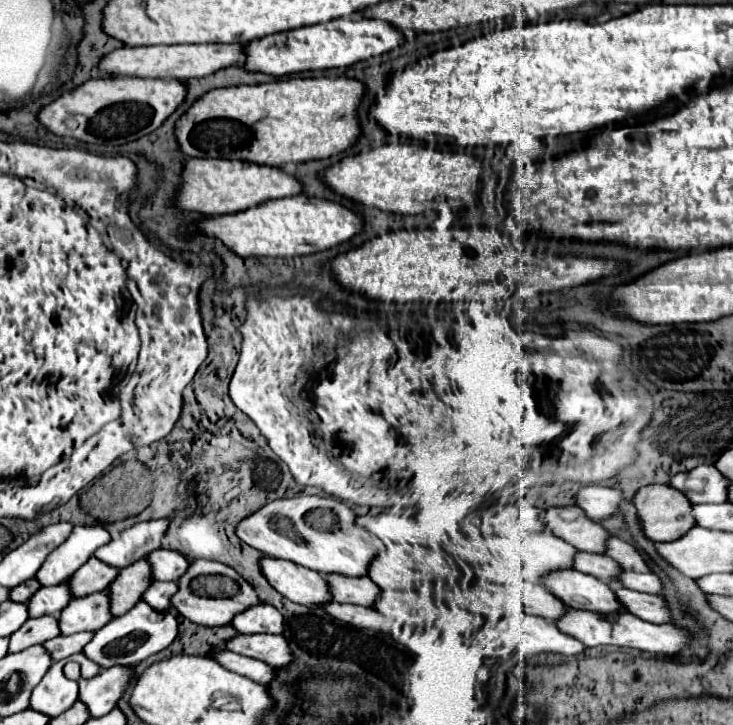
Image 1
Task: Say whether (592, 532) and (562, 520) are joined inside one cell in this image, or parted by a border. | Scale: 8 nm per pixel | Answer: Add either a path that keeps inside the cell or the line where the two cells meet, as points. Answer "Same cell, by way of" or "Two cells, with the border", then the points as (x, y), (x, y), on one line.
Same cell, by way of (573, 536)

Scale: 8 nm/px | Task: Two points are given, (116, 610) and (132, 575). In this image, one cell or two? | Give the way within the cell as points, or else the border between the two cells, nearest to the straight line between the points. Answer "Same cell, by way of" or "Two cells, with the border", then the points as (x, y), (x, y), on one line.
Same cell, by way of (124, 593)

